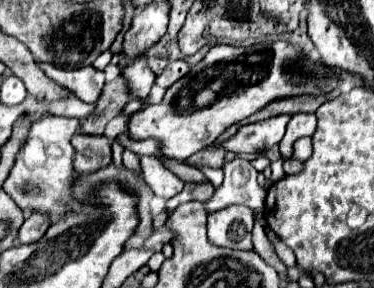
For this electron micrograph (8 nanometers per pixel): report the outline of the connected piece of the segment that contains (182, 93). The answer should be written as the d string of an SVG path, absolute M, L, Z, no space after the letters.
M283 40L247 48L213 46L189 72L167 90L159 104L151 104L129 118L133 140L157 138L163 154L179 162L211 146L229 126L239 124L275 100L293 96L317 98L339 88L331 66L309 60L301 48Z

